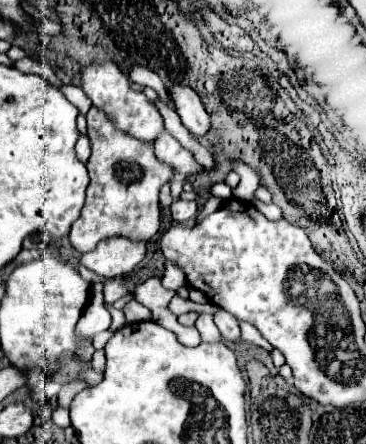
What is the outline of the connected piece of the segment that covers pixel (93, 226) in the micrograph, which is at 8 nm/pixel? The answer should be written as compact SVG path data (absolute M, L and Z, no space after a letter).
M90 107L86 121L92 147L92 155L86 163L90 183L82 213L72 223L72 247L80 253L86 253L94 249L94 243L116 235L134 241L148 241L160 227L158 191L170 181L172 169L154 157L154 147L150 143L142 143L118 131L108 115L104 115L100 109L96 111L96 107Z

